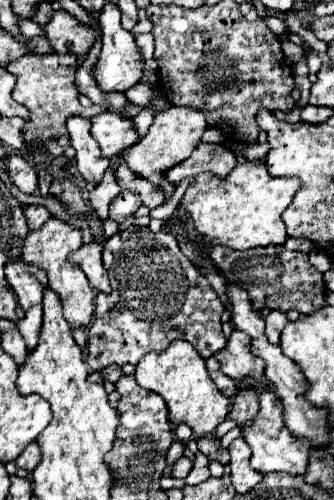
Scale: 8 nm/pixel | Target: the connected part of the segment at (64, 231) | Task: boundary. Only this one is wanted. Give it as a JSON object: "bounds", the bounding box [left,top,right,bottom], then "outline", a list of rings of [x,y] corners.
{"bounds":[22,218,94,328],"outline":[[[50,218],[40,230],[30,232],[26,236],[24,250],[22,250],[22,262],[34,264],[48,274],[48,284],[60,296],[64,318],[70,322],[72,328],[86,328],[94,314],[94,290],[90,288],[84,272],[80,272],[76,264],[68,262],[68,254],[78,250],[80,246],[82,246],[82,232],[78,228],[70,228],[68,224]]]}

